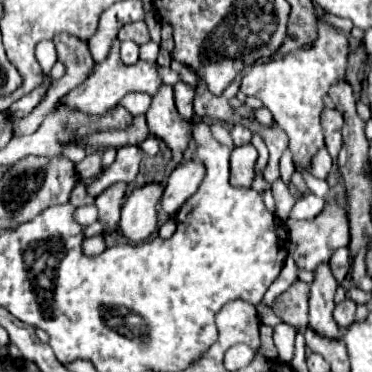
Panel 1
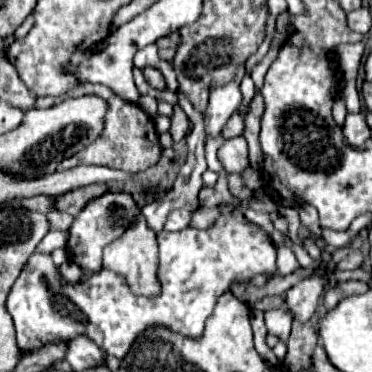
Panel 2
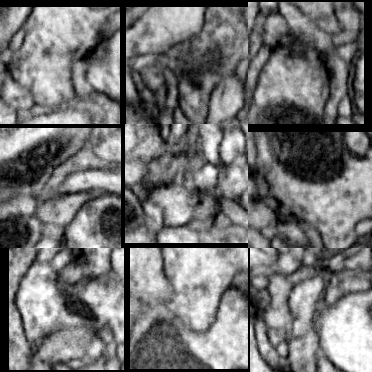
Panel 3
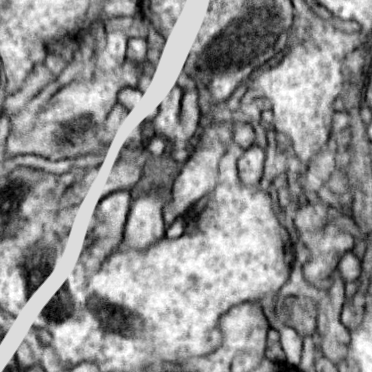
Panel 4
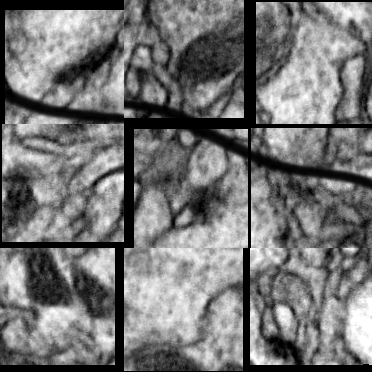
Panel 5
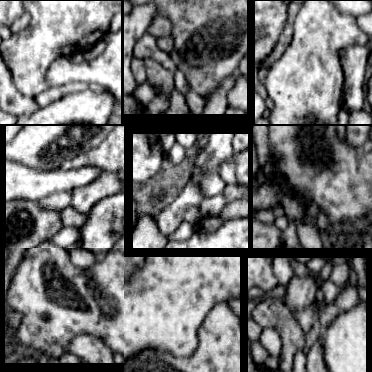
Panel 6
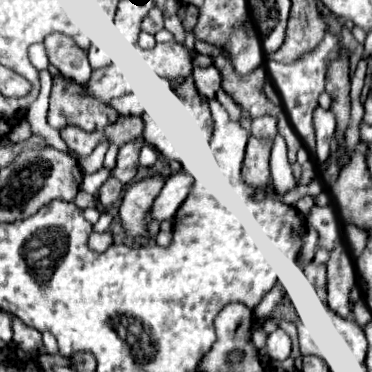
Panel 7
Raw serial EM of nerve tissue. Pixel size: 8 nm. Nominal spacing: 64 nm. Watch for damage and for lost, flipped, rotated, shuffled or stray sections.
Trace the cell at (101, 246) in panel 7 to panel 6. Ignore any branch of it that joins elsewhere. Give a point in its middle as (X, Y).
(80, 257)

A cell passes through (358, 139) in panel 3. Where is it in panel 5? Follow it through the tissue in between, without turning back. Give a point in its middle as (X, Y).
(348, 134)

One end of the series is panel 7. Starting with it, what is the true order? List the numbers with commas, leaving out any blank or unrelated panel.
7, 1, 4, 5, 6, 2, 3

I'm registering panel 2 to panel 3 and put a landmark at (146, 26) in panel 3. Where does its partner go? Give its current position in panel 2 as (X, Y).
(144, 20)

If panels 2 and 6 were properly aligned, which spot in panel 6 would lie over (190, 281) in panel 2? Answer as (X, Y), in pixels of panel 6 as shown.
(181, 289)

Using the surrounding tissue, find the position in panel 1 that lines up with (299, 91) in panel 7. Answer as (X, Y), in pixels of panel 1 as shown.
(302, 92)

